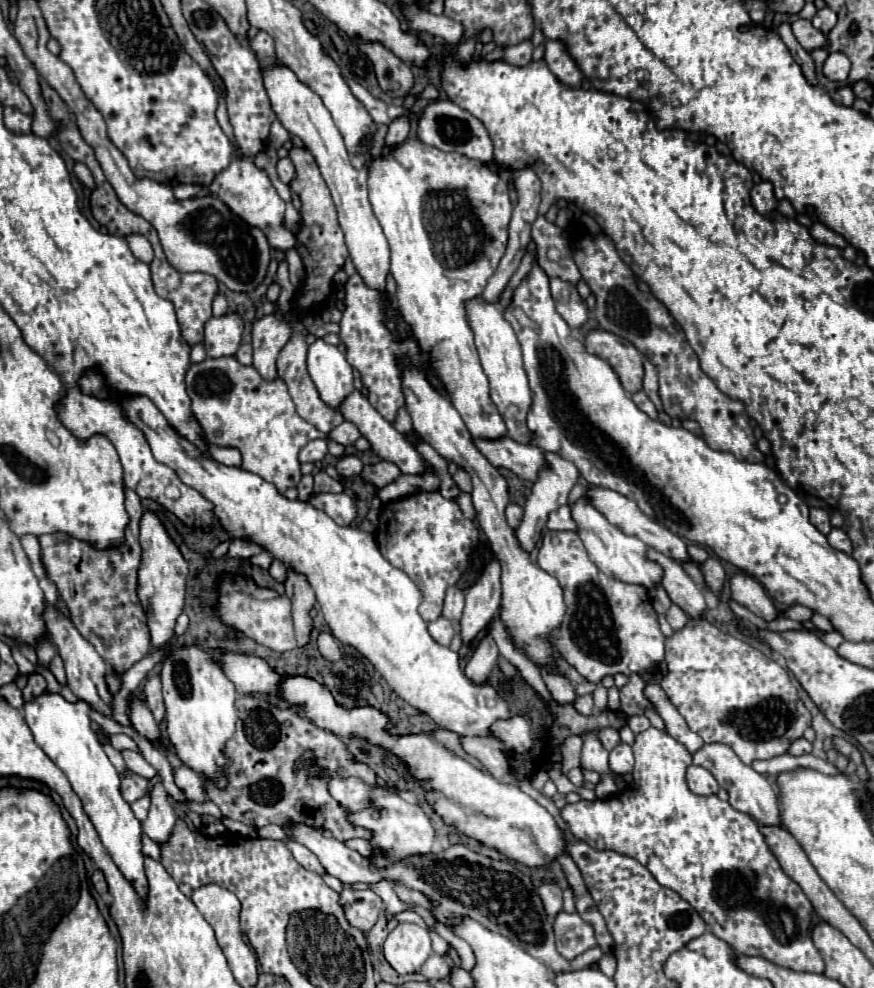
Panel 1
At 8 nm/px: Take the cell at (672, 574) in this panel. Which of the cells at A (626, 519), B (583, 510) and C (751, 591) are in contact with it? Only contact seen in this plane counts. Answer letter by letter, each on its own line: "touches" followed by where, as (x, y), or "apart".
A: touches (664, 554)
B: touches (656, 562)
C: apart

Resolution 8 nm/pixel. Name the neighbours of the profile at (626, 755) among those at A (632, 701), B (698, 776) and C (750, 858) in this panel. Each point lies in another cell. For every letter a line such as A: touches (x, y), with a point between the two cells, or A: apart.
A: apart
B: apart
C: touches (634, 758)

